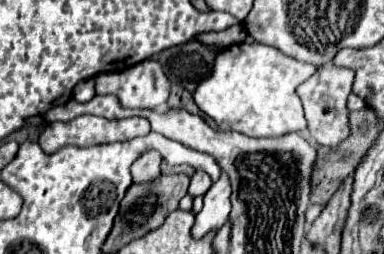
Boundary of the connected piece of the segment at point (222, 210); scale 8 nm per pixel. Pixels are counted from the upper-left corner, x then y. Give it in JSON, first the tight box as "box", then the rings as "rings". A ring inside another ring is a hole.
{"box":[193,172,231,238],"rings":[[[221,172],[221,178],[205,194],[203,210],[195,218],[193,236],[201,238],[209,230],[219,230],[227,222],[229,212],[231,212],[231,184],[229,176]]]}

